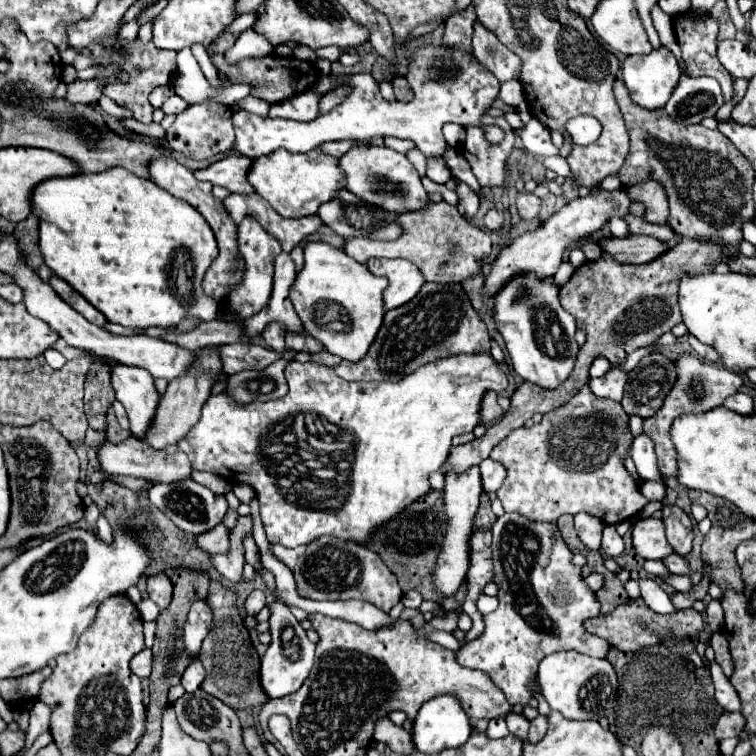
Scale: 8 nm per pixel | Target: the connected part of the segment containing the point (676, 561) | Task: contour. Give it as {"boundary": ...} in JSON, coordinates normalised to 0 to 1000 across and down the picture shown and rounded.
{"boundary":[[[886,733],[878,738],[878,749],[889,757],[889,759],[910,759],[913,757],[913,749],[910,749],[910,741],[905,735],[897,735],[897,733]]]}

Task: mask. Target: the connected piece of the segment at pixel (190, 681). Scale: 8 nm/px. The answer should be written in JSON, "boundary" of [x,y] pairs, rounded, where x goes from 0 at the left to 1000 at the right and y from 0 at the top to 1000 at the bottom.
{"boundary":[[[257,873],[249,884],[246,884],[246,889],[243,889],[243,894],[241,894],[241,907],[246,910],[246,915],[257,915],[259,910],[265,910],[265,905],[270,902],[270,897],[272,897],[272,892],[270,892],[270,881],[265,878],[265,873]]]}

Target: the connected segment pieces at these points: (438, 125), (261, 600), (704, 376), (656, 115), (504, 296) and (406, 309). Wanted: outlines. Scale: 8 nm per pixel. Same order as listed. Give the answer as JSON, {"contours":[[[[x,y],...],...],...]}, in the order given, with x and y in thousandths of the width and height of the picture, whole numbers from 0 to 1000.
{"contours":[[[[566,58],[566,61],[553,63],[540,82],[537,106],[540,106],[542,116],[548,119],[548,132],[540,138],[525,138],[525,134],[515,136],[505,130],[499,118],[500,110],[489,97],[460,101],[460,106],[452,106],[450,111],[466,111],[466,127],[460,127],[460,132],[455,132],[455,138],[439,143],[439,148],[421,153],[413,161],[394,161],[394,159],[378,159],[378,156],[347,156],[347,153],[317,146],[307,153],[310,175],[312,175],[310,198],[315,204],[336,212],[336,209],[352,206],[368,196],[378,196],[384,201],[410,201],[418,193],[437,188],[437,185],[489,185],[497,180],[524,180],[524,183],[545,185],[558,198],[558,204],[563,209],[586,208],[590,192],[589,185],[585,184],[585,167],[590,161],[601,161],[614,169],[619,169],[619,164],[638,167],[635,153],[643,151],[643,146],[653,138],[653,132],[659,130],[659,122],[661,122],[661,108],[630,82],[624,69],[614,69],[611,63],[593,63],[587,58]]],[[[333,780],[333,786],[325,791],[325,810],[331,815],[339,815],[349,802],[352,802],[352,788],[347,780]]],[[[899,468],[899,474],[894,476],[894,489],[897,489],[897,500],[894,500],[886,521],[881,524],[876,540],[862,553],[852,556],[852,574],[865,585],[873,627],[892,630],[892,632],[894,632],[894,595],[886,582],[889,558],[902,548],[929,548],[929,545],[955,537],[958,529],[963,524],[974,521],[976,513],[981,511],[981,500],[974,492],[966,492],[966,489],[950,487],[950,484],[939,484],[918,468]]],[[[820,103],[812,108],[812,127],[823,146],[823,153],[828,159],[828,169],[833,177],[833,201],[817,230],[823,246],[833,249],[839,243],[849,243],[852,238],[873,241],[881,251],[884,270],[886,270],[884,299],[897,312],[910,312],[910,315],[921,315],[921,317],[944,317],[960,331],[960,344],[963,344],[963,339],[976,336],[976,320],[981,317],[981,296],[987,291],[997,288],[997,265],[995,265],[997,222],[992,220],[992,214],[950,172],[937,172],[929,164],[921,164],[921,167],[894,164],[876,146],[860,148],[860,146],[841,140],[831,130],[831,119]]],[[[706,362],[683,365],[656,389],[653,402],[659,437],[667,444],[680,492],[720,516],[738,513],[757,495],[767,460],[759,450],[762,423],[741,405],[738,378],[712,370]]],[[[563,373],[550,394],[545,394],[529,407],[511,413],[508,429],[479,479],[466,481],[452,476],[442,487],[442,492],[455,503],[526,505],[571,476],[603,468],[632,468],[646,463],[648,442],[643,437],[643,429],[624,407],[616,386],[611,384],[611,376]]]]}

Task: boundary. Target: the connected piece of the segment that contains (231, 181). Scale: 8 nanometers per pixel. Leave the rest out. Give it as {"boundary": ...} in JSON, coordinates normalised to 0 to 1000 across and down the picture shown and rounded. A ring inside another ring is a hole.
{"boundary":[[[307,204],[302,209],[283,214],[280,220],[275,220],[270,225],[259,225],[257,233],[259,233],[259,238],[272,238],[272,241],[280,241],[283,246],[296,246],[304,254],[333,257],[336,249],[325,238],[331,220],[333,220],[333,212]]]}

